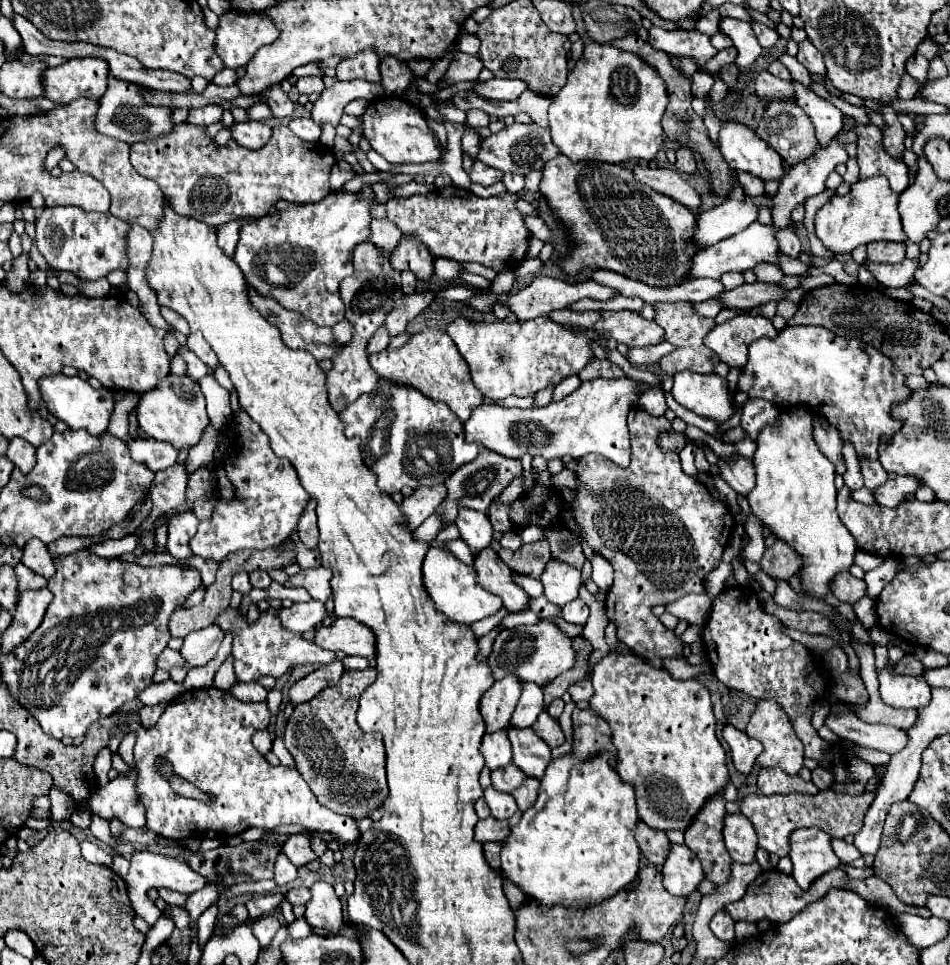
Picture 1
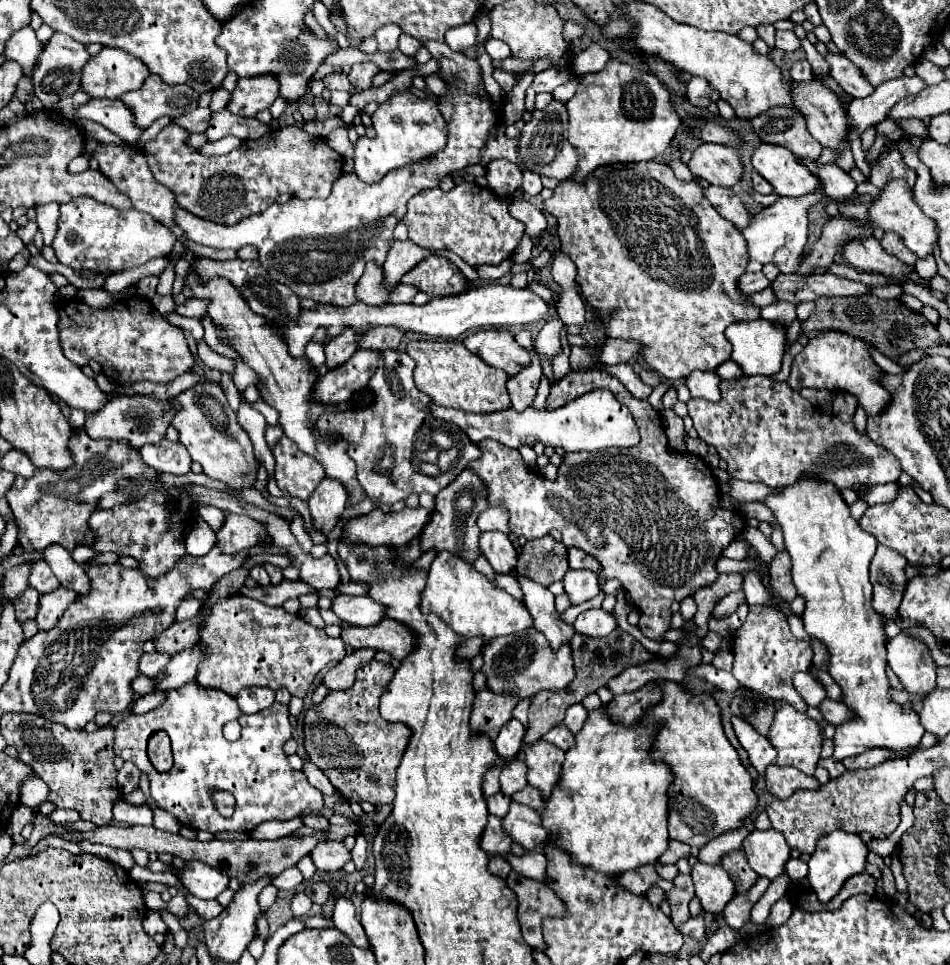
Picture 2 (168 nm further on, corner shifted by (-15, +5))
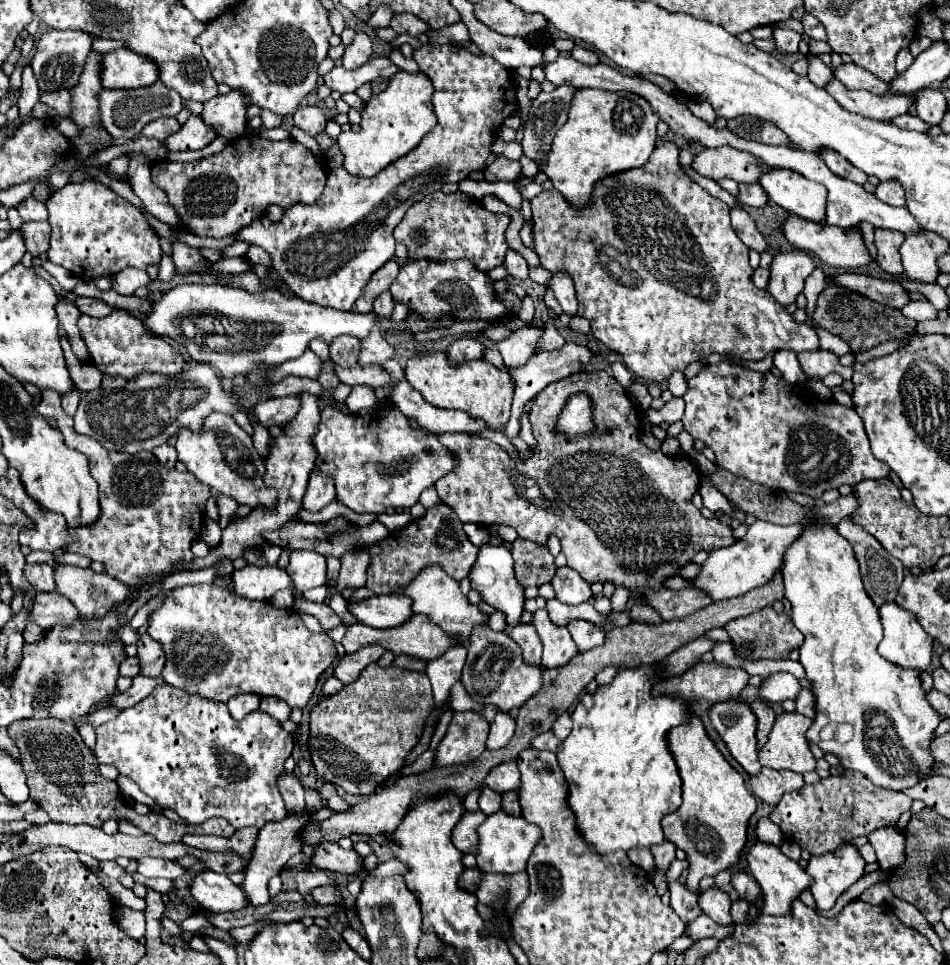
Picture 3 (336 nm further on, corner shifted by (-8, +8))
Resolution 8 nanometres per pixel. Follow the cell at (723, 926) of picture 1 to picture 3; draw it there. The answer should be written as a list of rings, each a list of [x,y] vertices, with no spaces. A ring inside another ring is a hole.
[[[734,901],[732,903],[732,911],[730,911],[730,915],[732,915],[732,921],[734,923],[744,923],[746,919],[748,919],[748,901]]]

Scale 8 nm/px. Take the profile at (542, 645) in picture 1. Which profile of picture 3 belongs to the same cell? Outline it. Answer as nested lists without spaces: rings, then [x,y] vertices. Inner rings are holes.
[[[476,627],[468,643],[468,659],[462,671],[462,685],[468,695],[480,705],[496,705],[500,711],[508,713],[520,707],[524,701],[534,697],[544,683],[544,669],[540,665],[530,665],[522,657],[522,649],[508,635],[496,633],[488,627]]]

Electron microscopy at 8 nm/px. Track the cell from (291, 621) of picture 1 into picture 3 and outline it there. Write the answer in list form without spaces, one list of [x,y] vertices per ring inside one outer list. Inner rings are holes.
[[[372,595],[362,601],[348,601],[348,613],[368,627],[390,629],[392,625],[400,625],[404,617],[412,615],[412,601],[408,597],[394,595]]]

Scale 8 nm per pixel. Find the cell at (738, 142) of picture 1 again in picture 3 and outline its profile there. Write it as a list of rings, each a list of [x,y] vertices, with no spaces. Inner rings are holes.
[[[772,169],[760,175],[760,185],[768,193],[770,201],[786,211],[808,221],[824,221],[828,191],[820,183],[814,183],[796,171]]]

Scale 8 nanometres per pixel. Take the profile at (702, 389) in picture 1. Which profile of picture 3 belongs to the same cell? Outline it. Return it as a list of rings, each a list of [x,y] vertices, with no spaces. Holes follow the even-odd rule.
[[[672,373],[670,381],[668,381],[668,389],[672,391],[674,397],[682,397],[688,391],[688,381],[686,381],[684,373]]]

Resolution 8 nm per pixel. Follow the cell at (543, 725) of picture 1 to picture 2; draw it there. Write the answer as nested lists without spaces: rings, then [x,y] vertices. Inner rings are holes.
[[[565,724],[555,726],[551,732],[547,732],[547,736],[543,736],[543,740],[555,744],[555,746],[561,748],[563,752],[567,752],[567,750],[575,744],[575,738],[573,738],[571,732],[567,732],[567,726],[565,726]]]

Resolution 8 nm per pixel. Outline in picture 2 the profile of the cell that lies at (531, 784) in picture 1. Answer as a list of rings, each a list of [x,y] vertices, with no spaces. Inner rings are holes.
[[[525,786],[523,790],[515,792],[515,794],[511,796],[511,800],[517,802],[517,804],[525,804],[525,806],[529,806],[529,808],[533,808],[535,812],[541,812],[541,810],[543,810],[541,794],[539,794],[539,790],[535,790],[533,786]]]

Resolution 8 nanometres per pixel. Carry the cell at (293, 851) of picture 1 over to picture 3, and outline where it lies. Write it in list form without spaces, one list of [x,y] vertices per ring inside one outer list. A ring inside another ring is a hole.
[[[338,843],[316,845],[312,865],[324,871],[352,875],[362,869],[362,857],[356,851],[346,851]]]

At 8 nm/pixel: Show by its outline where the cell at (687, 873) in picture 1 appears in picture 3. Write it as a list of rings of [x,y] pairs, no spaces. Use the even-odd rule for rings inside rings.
[[[712,885],[706,891],[698,893],[698,905],[700,909],[714,919],[718,925],[728,925],[732,923],[730,919],[730,895],[726,891],[722,891],[720,887]]]

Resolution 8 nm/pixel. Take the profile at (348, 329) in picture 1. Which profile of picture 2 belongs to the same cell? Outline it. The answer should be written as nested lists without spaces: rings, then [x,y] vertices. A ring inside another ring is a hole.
[[[345,330],[341,336],[327,342],[325,366],[331,370],[331,368],[337,368],[339,364],[345,364],[355,354],[355,350],[357,350],[357,334],[353,334],[351,330]]]

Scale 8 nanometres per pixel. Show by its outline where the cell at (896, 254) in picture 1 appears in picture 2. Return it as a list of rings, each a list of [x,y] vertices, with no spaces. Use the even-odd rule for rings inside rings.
[[[885,232],[883,240],[881,240],[881,246],[887,254],[899,258],[905,264],[915,264],[915,260],[917,260],[915,254],[911,254],[911,250],[907,250],[907,246],[903,244],[903,238],[895,232]]]

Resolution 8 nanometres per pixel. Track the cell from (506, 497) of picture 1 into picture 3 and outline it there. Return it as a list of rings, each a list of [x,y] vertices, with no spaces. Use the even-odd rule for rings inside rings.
[[[566,343],[562,349],[542,351],[542,353],[538,353],[538,355],[532,355],[530,361],[528,361],[526,365],[518,367],[518,369],[508,369],[510,375],[512,375],[514,381],[516,381],[516,391],[514,391],[511,416],[504,428],[506,437],[513,440],[518,436],[521,413],[523,413],[526,403],[528,403],[530,399],[534,399],[534,395],[538,395],[546,385],[550,385],[550,383],[554,383],[554,381],[560,381],[560,379],[564,379],[564,377],[580,371],[582,365],[586,365],[592,357],[594,357],[594,351],[592,351],[592,349],[588,349],[588,347],[584,347],[584,345],[576,345],[576,343]]]

